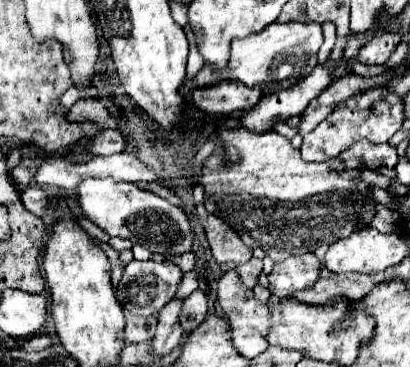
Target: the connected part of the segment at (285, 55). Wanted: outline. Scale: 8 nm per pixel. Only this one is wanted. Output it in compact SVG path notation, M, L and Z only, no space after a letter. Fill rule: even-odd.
M295 20L285 24L275 22L267 26L261 34L235 40L229 64L219 72L211 70L211 66L205 64L203 70L195 76L195 80L183 86L183 94L187 94L191 88L207 86L209 82L217 82L223 78L227 80L235 78L247 86L263 86L267 92L289 88L301 80L303 72L307 76L317 66L317 52L321 44L323 44L323 30L321 30L321 24L317 22L295 22Z

